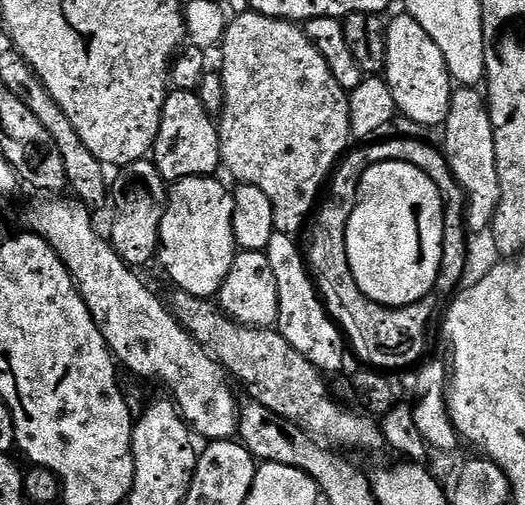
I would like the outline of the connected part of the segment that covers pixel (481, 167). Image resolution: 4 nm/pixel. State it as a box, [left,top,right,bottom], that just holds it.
[443,86,499,232]

